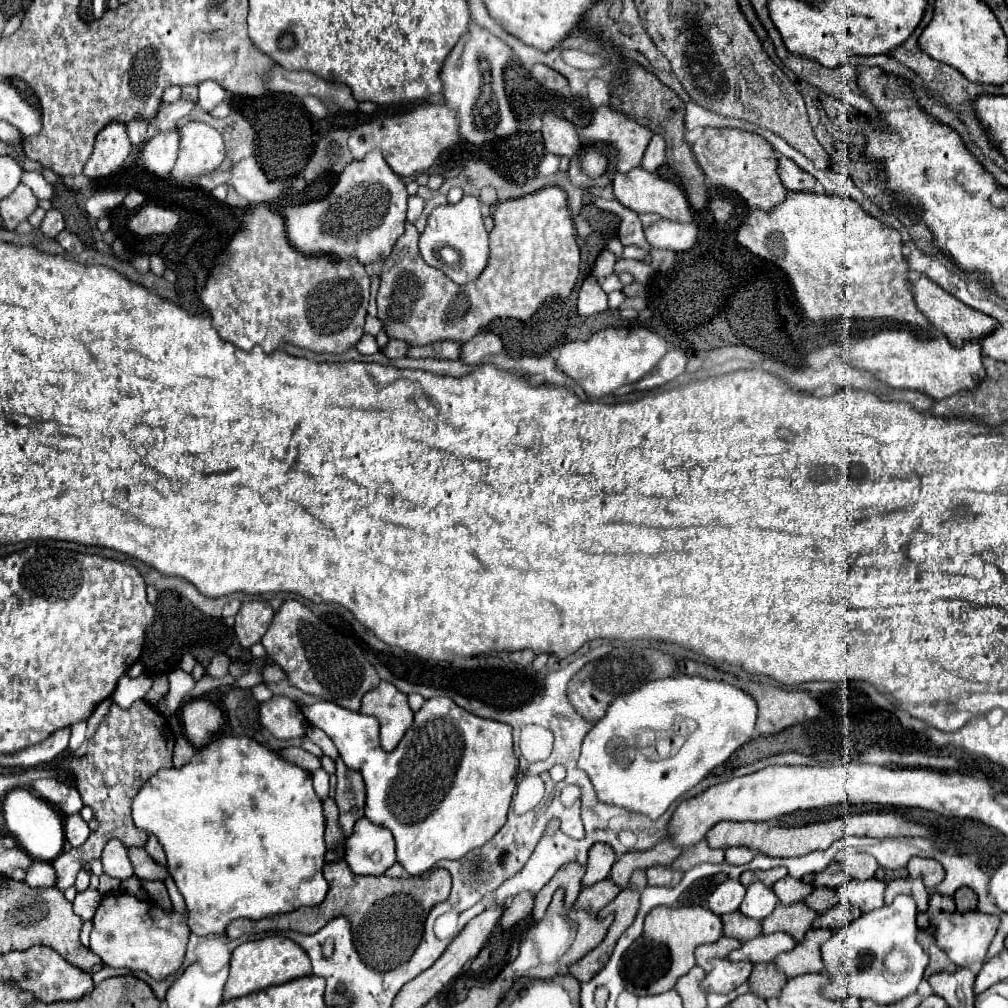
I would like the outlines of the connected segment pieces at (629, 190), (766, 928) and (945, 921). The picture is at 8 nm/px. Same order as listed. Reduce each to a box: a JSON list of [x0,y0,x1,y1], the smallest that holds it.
[[613,168,653,214],[763,902,817,942],[931,910,999,968]]

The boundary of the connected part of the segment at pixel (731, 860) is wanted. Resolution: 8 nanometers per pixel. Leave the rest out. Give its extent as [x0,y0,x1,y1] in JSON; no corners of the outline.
[725,848,755,864]

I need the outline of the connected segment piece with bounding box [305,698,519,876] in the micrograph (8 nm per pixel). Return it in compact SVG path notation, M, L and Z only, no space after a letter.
M429 698L421 710L415 712L415 722L399 746L391 752L383 752L379 746L379 724L373 716L351 712L333 702L319 700L313 706L307 706L305 718L335 742L339 756L347 768L361 772L365 782L365 816L373 824L391 830L397 840L397 862L403 864L411 876L425 874L439 860L457 860L465 856L467 852L483 846L505 824L519 768L517 756L513 752L513 736L509 724L479 718L459 708L449 698Z

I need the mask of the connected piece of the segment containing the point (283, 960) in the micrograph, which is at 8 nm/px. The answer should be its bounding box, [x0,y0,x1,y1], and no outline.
[223,936,311,1000]

